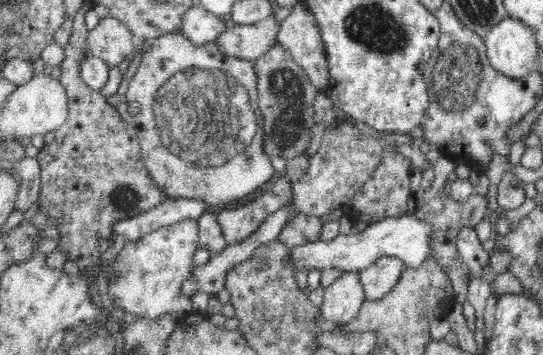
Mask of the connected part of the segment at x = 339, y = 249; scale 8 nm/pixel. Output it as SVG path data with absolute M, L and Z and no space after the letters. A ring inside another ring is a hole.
M411 216L390 217L377 223L371 223L360 233L348 236L338 235L333 241L308 243L292 250L292 264L299 273L304 270L341 269L347 271L361 271L379 258L394 257L401 260L405 266L413 269L420 268L422 263L432 255L432 226L424 222L423 218Z

